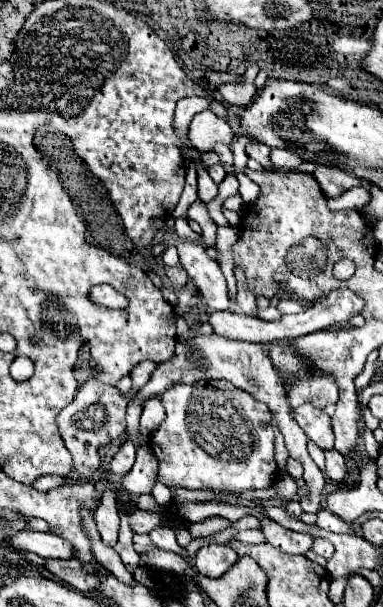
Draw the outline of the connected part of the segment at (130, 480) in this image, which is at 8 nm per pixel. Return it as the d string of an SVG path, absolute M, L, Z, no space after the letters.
M140 445L136 451L134 467L122 477L122 489L132 497L150 493L156 483L156 473L158 473L158 461L154 453L148 449L148 445Z

